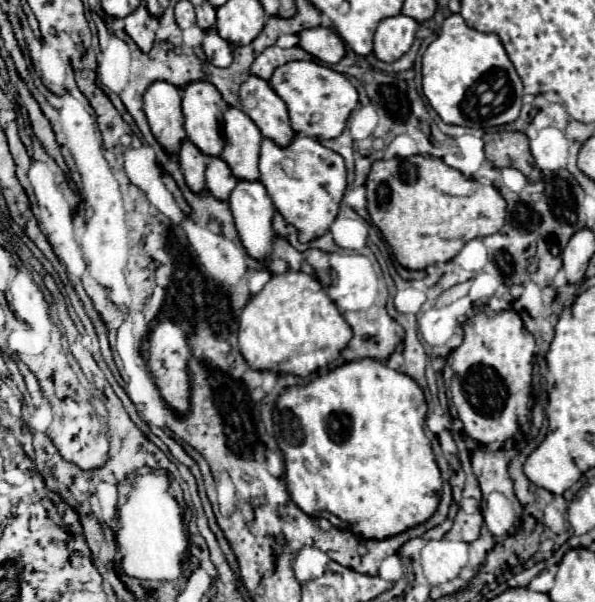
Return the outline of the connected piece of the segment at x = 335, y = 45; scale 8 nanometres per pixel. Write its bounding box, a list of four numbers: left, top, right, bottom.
[298,26,346,64]

